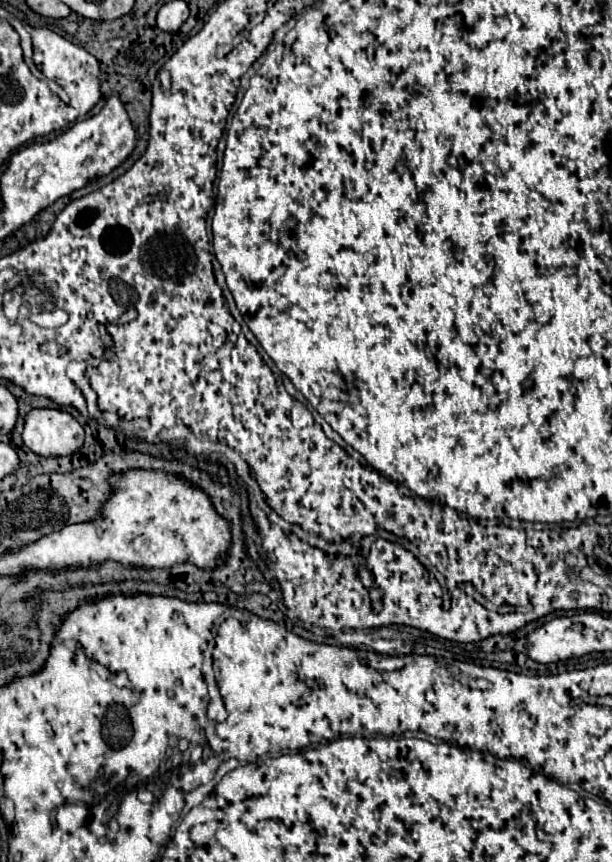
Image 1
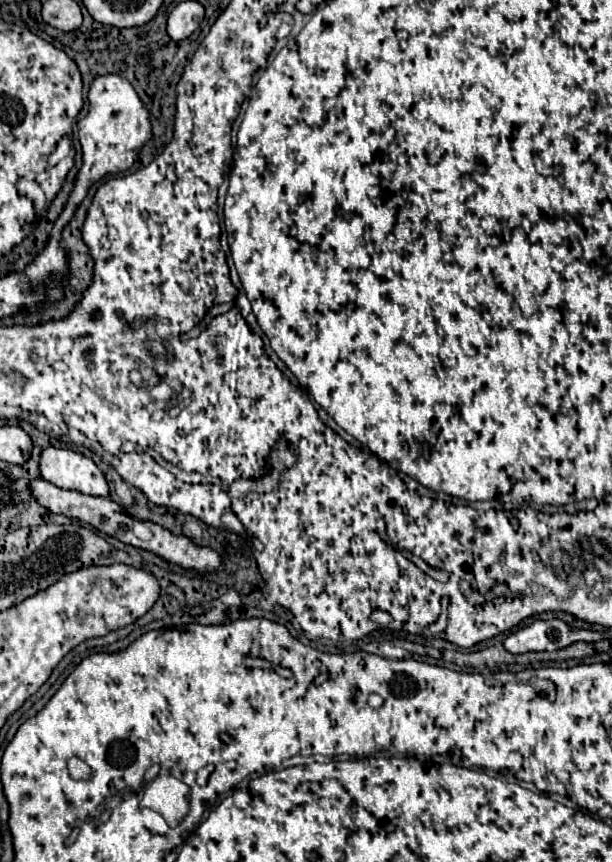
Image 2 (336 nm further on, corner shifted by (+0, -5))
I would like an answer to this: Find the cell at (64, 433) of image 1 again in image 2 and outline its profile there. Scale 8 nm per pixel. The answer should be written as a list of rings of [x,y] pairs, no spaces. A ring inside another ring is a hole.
[[[53,446],[45,448],[39,458],[39,470],[47,482],[59,488],[79,490],[89,496],[109,494],[105,476],[99,470],[99,466],[91,458],[75,450]]]

